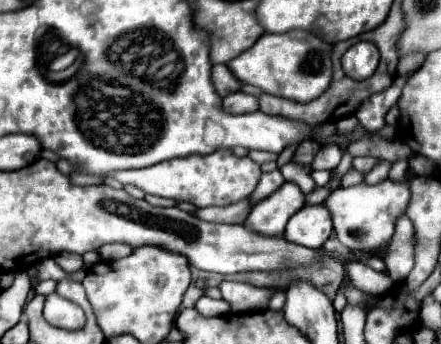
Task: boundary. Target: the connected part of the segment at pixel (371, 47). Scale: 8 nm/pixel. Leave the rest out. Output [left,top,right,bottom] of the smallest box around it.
[342,41,378,79]

